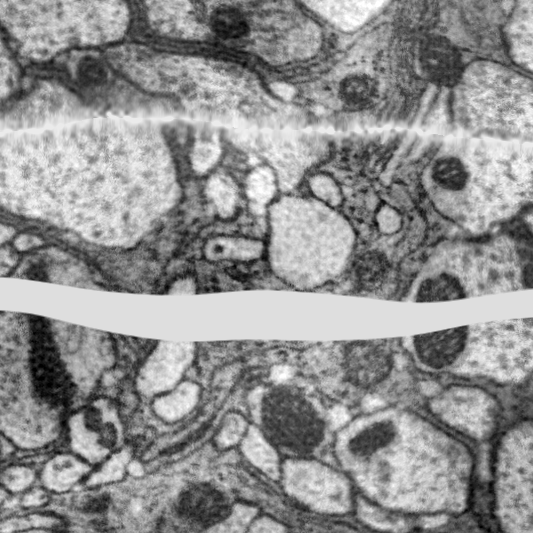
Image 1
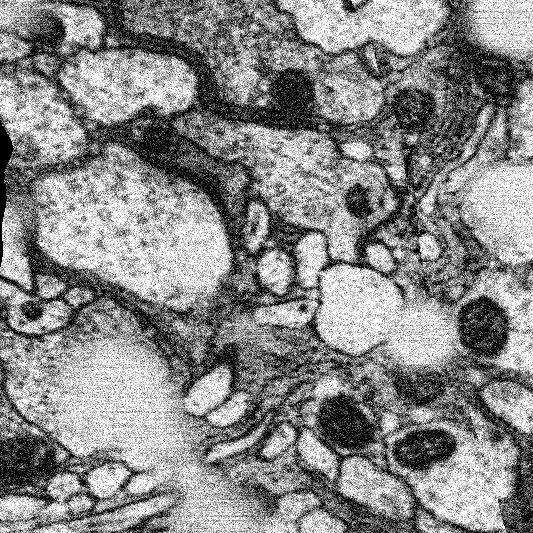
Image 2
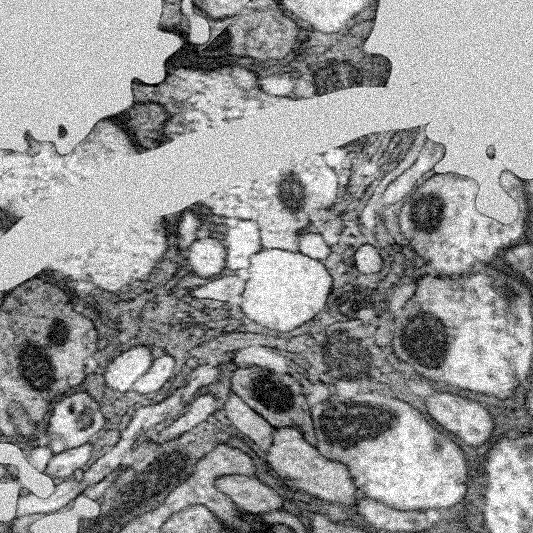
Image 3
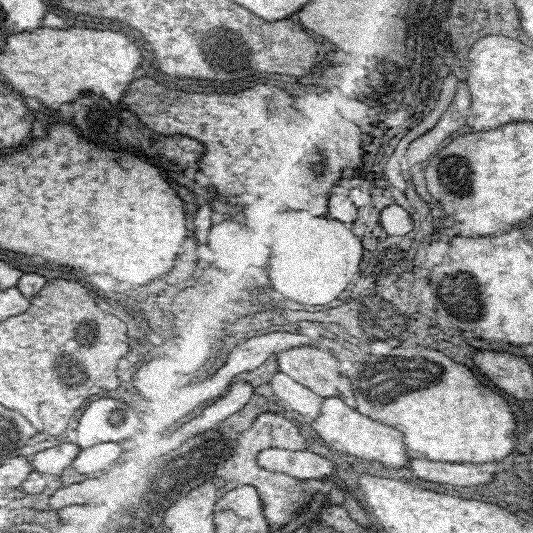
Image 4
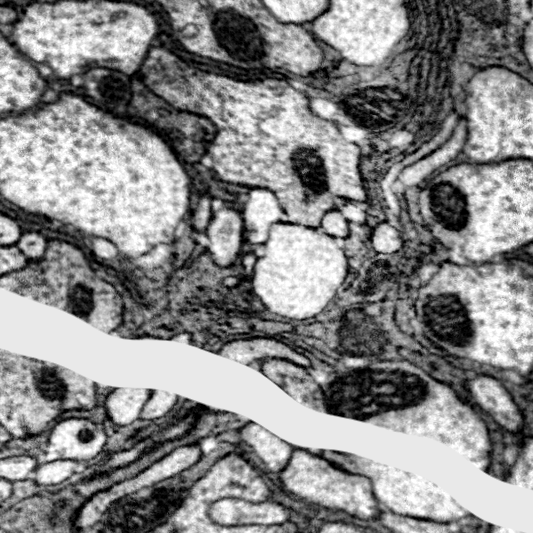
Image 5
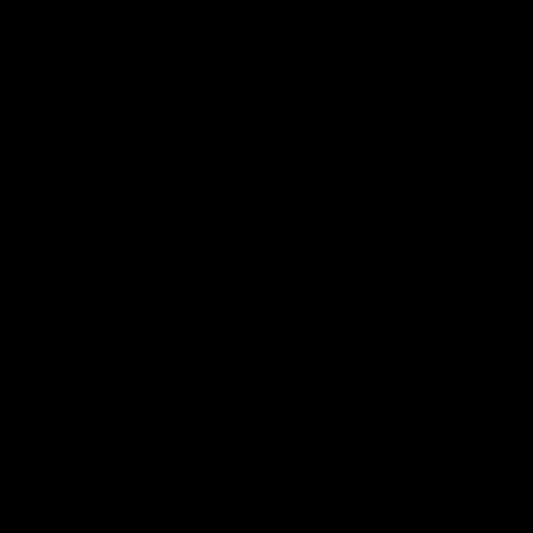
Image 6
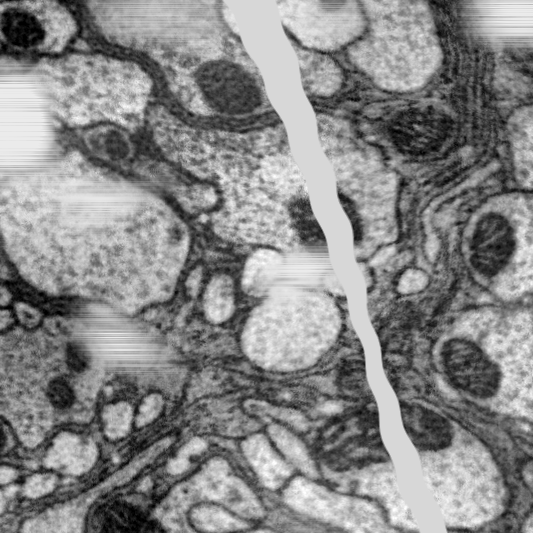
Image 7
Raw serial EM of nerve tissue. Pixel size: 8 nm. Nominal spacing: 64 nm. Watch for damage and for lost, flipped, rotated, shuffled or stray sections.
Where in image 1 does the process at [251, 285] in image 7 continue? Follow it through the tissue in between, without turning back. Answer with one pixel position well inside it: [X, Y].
[260, 185]

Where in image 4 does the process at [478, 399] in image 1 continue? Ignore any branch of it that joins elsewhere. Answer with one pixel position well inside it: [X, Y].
[511, 373]

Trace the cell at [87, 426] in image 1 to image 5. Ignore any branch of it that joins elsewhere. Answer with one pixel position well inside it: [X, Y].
[77, 439]

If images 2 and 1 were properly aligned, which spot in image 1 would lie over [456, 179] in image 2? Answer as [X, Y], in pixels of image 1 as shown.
[416, 153]

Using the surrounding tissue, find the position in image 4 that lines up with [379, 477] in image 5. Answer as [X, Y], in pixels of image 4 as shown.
[415, 428]

